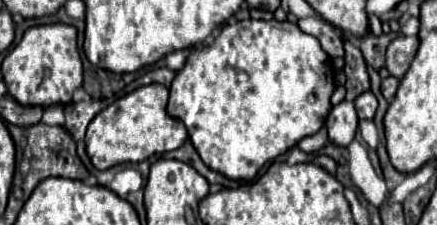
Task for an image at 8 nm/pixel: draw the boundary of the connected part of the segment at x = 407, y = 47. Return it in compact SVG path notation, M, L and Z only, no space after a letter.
M396 37L386 51L386 69L390 71L390 75L394 75L396 79L402 79L404 73L408 71L416 51L418 51L418 37Z

